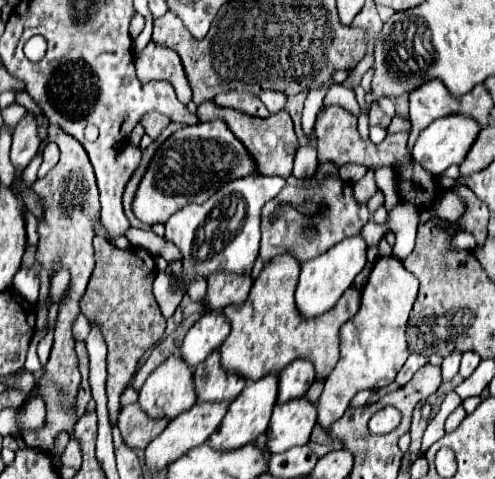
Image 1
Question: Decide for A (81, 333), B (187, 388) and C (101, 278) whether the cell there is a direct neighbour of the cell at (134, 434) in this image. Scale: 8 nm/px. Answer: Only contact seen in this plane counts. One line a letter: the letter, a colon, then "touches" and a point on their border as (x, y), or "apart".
A: apart
B: touches (142, 410)
C: touches (118, 414)

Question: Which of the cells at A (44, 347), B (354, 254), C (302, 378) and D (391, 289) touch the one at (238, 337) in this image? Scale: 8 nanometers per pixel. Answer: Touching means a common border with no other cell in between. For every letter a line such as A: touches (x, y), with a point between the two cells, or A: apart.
A: apart
B: touches (294, 293)
C: touches (301, 358)
D: touches (339, 337)

